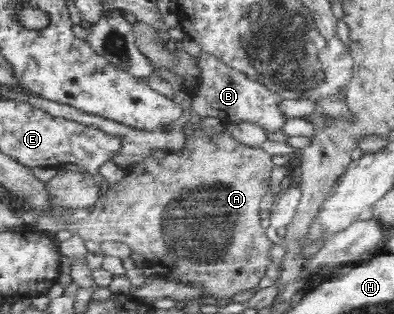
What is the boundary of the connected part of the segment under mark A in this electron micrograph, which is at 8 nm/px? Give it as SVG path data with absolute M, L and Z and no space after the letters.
M190 111L192 115L188 118L188 123L184 125L184 134L186 133L186 143L182 149L178 149L178 153L170 153L170 156L162 157L162 160L158 160L158 157L144 157L142 161L136 162L134 165L127 166L126 173L122 180L118 183L110 184L110 189L106 191L106 195L102 195L101 199L94 205L94 209L85 219L77 219L72 221L63 221L62 219L54 219L47 215L39 215L39 220L36 226L38 230L49 232L51 235L57 233L59 230L70 231L72 234L76 233L82 241L95 241L102 242L122 242L130 245L134 252L144 256L151 266L155 266L155 272L159 274L160 278L168 281L182 281L190 282L199 286L202 284L208 297L232 298L236 293L250 289L252 287L259 287L261 280L267 276L268 267L273 263L271 259L271 248L274 245L275 239L271 230L265 229L260 224L260 212L259 207L261 200L269 193L271 186L271 174L275 169L274 161L272 161L272 155L266 153L263 147L250 147L250 145L244 145L240 141L236 141L234 137L226 131L218 131L218 133L212 133L208 131L204 125L202 125L202 119L204 116L200 116L196 112Z

